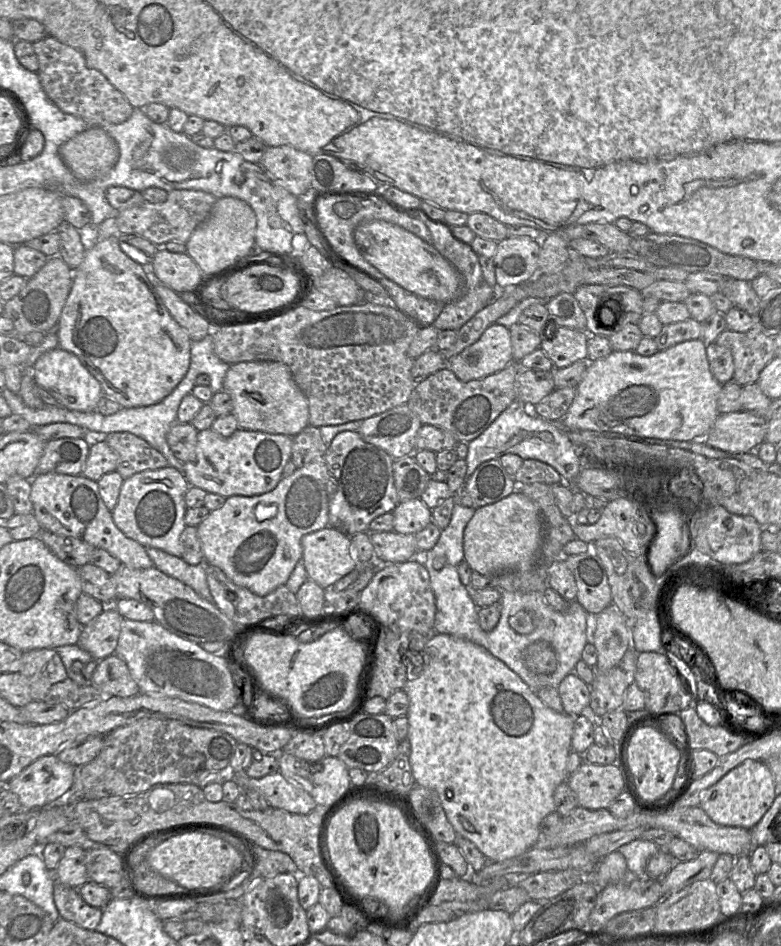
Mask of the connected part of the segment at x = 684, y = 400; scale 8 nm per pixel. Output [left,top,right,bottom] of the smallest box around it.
[561,339,723,442]

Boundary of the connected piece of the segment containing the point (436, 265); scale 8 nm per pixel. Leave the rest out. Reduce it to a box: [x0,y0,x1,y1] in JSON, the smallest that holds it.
[354,220,462,303]

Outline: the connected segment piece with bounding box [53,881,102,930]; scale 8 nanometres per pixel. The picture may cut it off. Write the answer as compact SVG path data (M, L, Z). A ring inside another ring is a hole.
M55 881L53 897L60 919L87 930L96 930L102 919L102 909L88 905L80 896L78 888Z

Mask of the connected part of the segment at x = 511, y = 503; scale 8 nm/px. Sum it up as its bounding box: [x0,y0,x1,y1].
[464,492,542,577]

